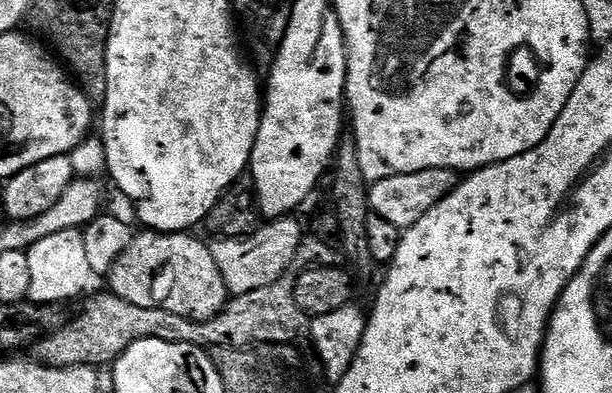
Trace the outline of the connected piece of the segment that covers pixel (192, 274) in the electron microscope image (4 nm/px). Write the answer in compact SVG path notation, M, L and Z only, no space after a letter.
M187 231L181 233L139 232L132 236L129 247L125 247L117 263L113 263L109 274L110 292L125 299L125 303L134 303L137 307L157 307L161 311L173 311L173 315L181 315L190 321L208 321L226 308L229 294L225 287L225 279L221 279L221 271L213 259L210 244L206 240L198 241L197 238L191 237L195 235Z

